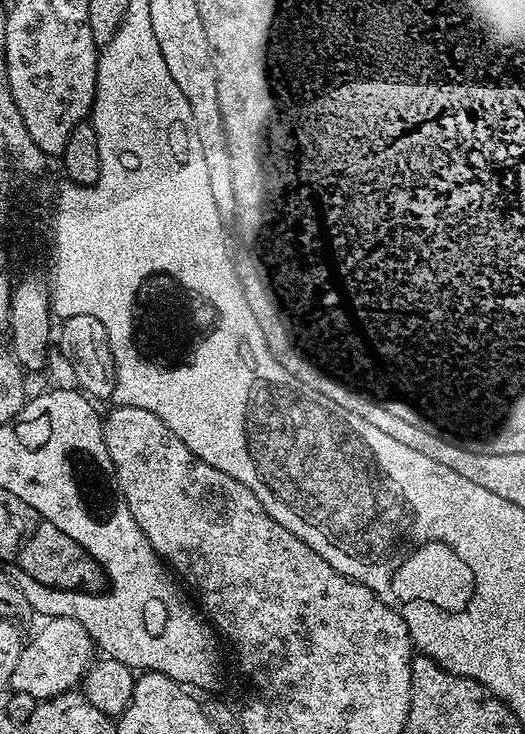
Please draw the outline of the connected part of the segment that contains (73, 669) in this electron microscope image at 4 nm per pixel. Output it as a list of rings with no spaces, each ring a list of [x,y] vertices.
[[[53,616],[32,636],[32,641],[20,649],[18,663],[14,665],[14,674],[10,674],[8,688],[12,692],[30,694],[43,702],[54,696],[62,696],[73,691],[72,688],[83,681],[88,669],[94,663],[94,645],[90,634],[74,618]]]

